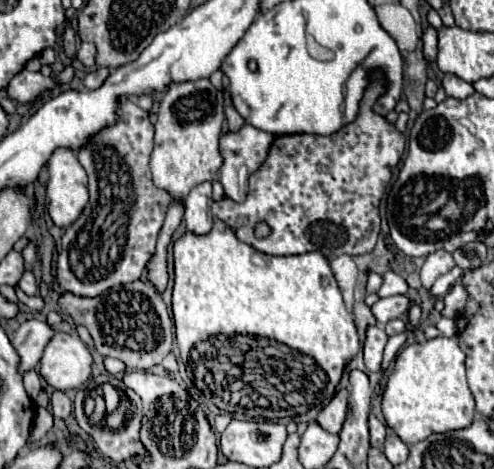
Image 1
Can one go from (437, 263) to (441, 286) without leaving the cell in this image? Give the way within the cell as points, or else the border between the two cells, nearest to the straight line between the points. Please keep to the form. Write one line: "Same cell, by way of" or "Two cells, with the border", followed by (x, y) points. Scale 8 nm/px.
Two cells, with the border (428, 290), (430, 290), (430, 288), (434, 285), (438, 277), (446, 273), (449, 273), (455, 265)

